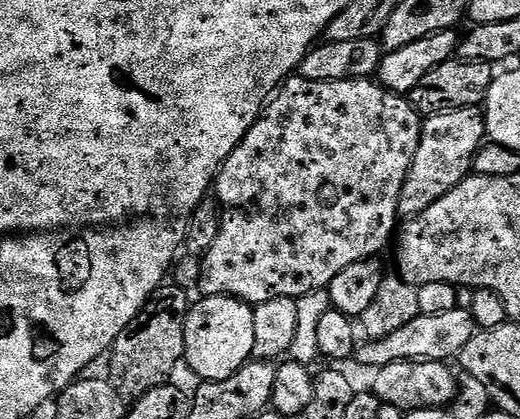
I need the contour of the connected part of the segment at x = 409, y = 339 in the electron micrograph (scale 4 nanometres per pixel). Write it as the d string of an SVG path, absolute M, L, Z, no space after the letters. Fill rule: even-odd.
M457 307L451 309L449 313L418 314L412 321L400 325L395 331L389 331L382 339L370 339L363 347L361 344L356 351L356 360L358 359L360 366L370 367L369 369L407 361L446 363L461 356L464 345L472 341L475 330L472 313L464 308Z

